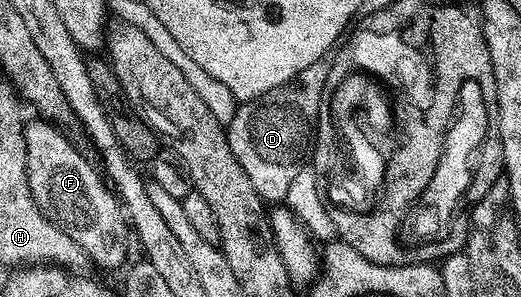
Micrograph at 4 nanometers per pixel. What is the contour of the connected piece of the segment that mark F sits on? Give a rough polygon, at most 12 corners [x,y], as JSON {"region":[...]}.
{"region":[[42,118],[24,132],[29,190],[99,268],[128,263],[116,193]]}

